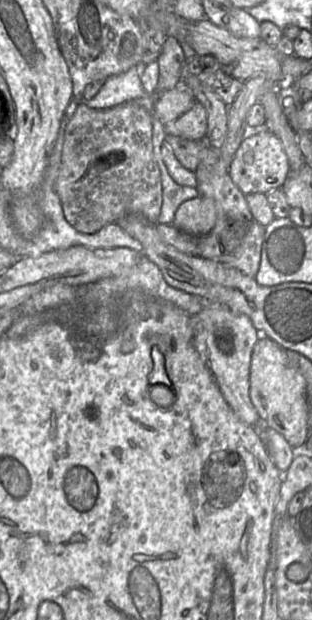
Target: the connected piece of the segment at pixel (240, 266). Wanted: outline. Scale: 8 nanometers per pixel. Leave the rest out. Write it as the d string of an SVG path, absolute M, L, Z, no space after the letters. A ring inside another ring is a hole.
M254 221L239 248L219 257L216 262L231 265L243 274L255 277L260 267L264 235L265 226Z

